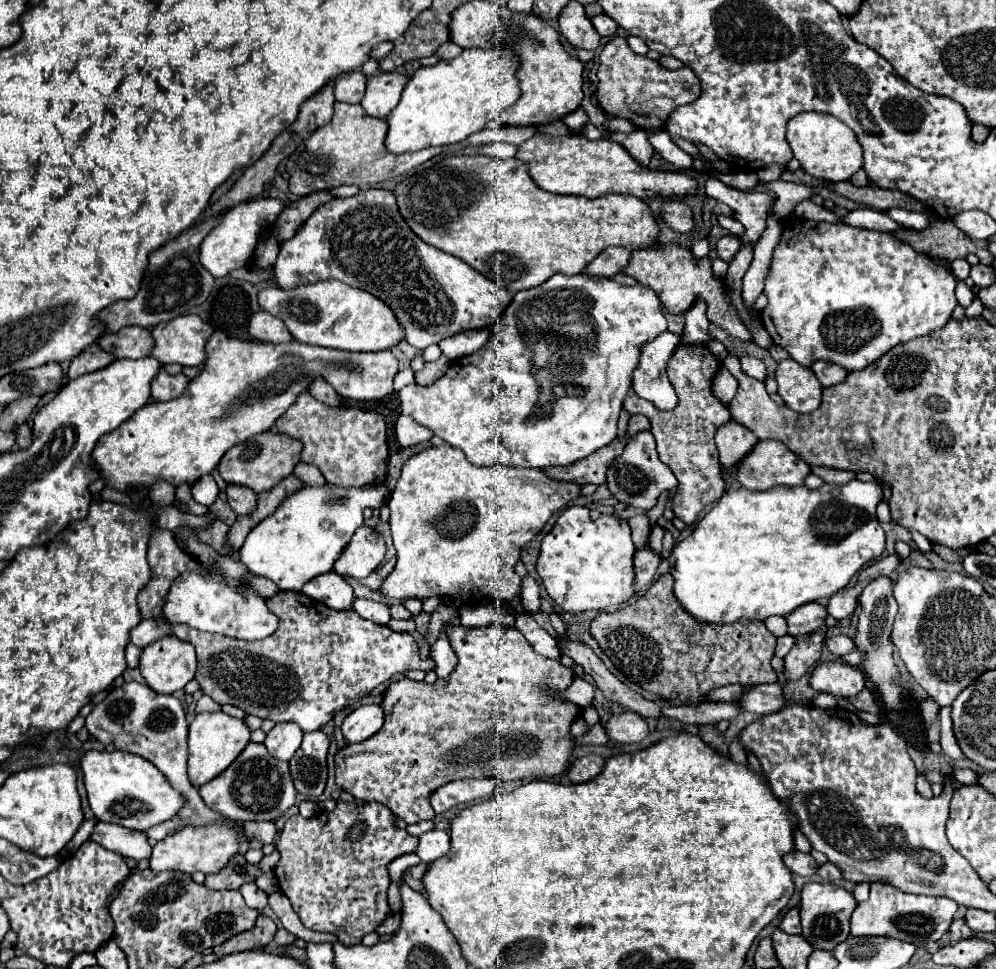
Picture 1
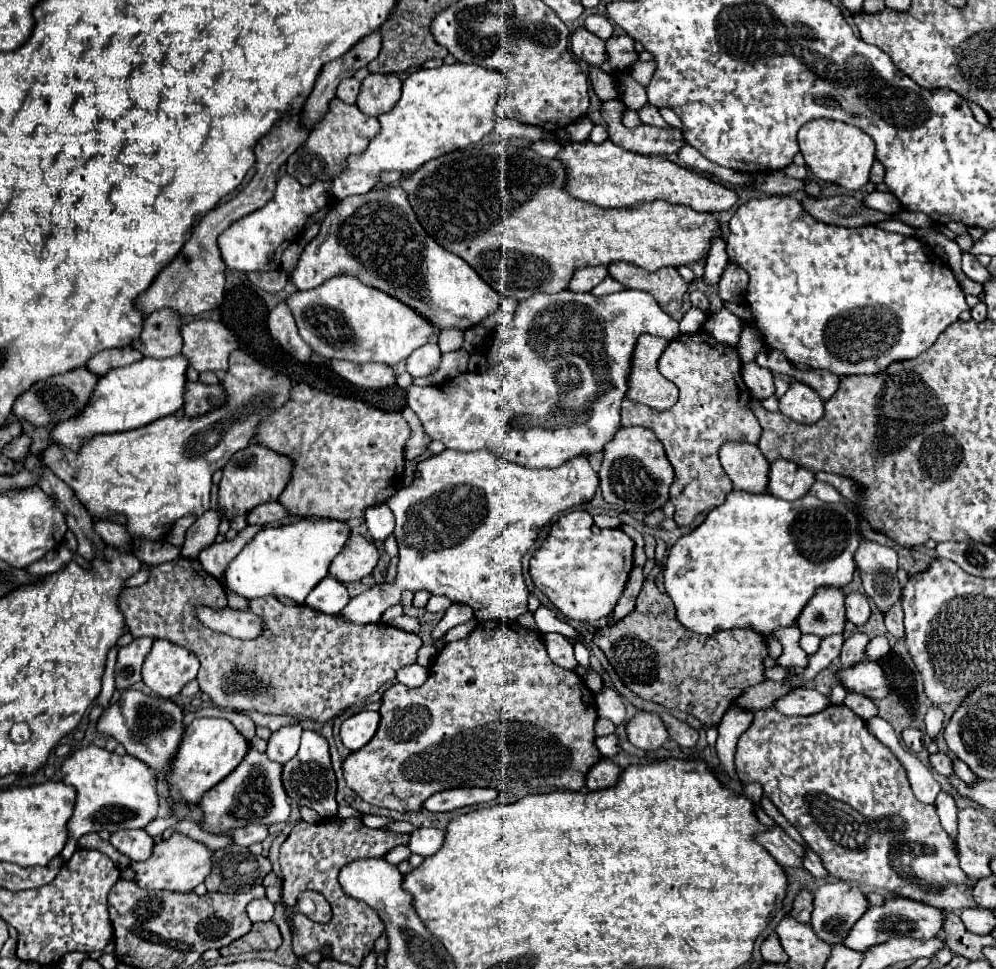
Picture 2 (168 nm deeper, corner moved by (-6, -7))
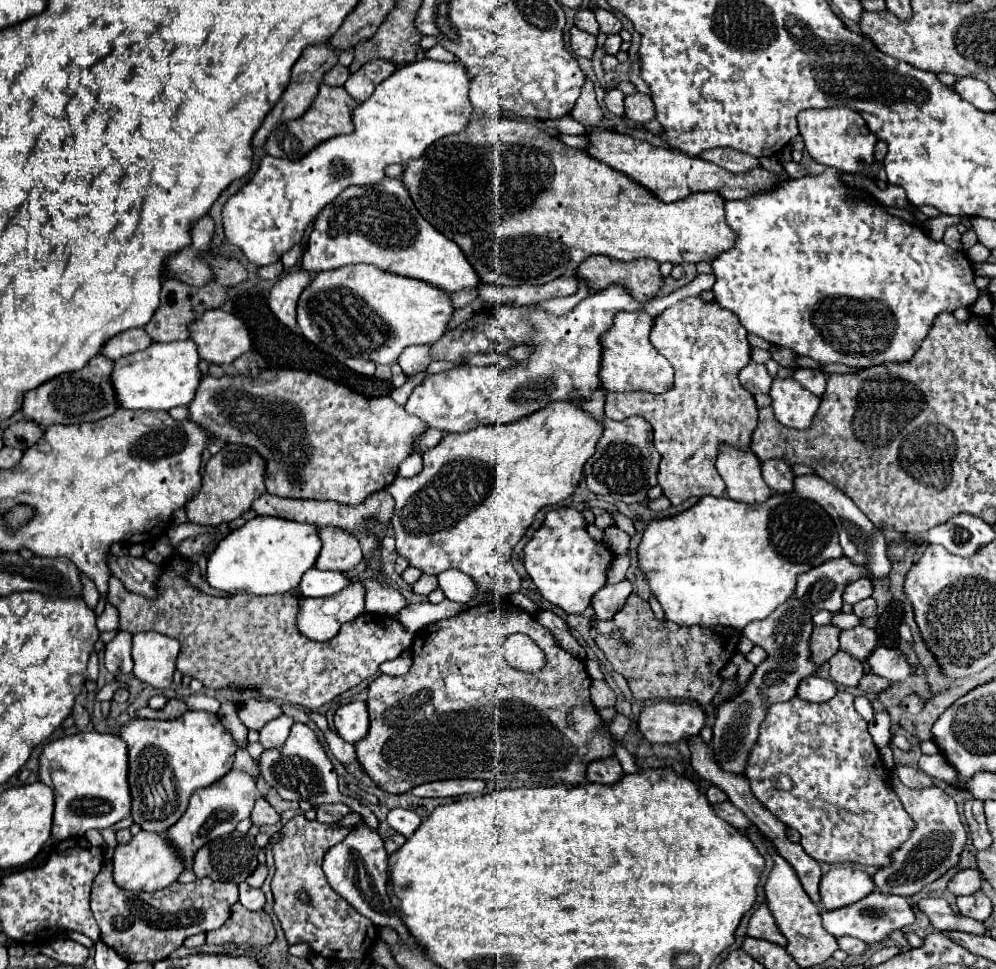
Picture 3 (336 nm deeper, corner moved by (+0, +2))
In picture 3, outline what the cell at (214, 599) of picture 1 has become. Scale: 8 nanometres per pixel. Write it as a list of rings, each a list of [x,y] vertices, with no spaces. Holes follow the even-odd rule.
[[[120,631],[108,645],[106,645],[106,669],[112,675],[128,675],[132,673],[132,635],[126,631]]]

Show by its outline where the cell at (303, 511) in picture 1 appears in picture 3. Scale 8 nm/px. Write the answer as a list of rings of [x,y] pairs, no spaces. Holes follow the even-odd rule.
[[[254,517],[230,531],[208,557],[208,583],[224,593],[276,595],[294,591],[302,575],[314,567],[322,541],[314,525],[280,517]]]

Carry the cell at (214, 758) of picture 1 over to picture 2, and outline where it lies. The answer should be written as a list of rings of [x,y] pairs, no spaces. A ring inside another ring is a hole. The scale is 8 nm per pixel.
[[[196,718],[192,724],[186,726],[182,746],[174,758],[174,770],[170,776],[170,792],[166,798],[162,798],[162,806],[166,806],[164,800],[184,798],[188,802],[200,802],[202,794],[216,786],[220,780],[224,780],[246,756],[248,752],[248,740],[234,728],[234,724],[226,718]]]

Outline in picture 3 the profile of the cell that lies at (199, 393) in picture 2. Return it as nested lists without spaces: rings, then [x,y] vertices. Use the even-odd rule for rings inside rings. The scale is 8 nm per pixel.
[[[266,369],[256,377],[224,375],[214,379],[206,375],[188,409],[190,421],[212,439],[248,445],[260,453],[266,461],[266,491],[270,495],[332,499],[348,505],[360,505],[368,495],[386,489],[394,481],[398,465],[416,451],[414,441],[428,429],[422,419],[408,415],[389,396],[366,397],[318,373],[296,369]]]

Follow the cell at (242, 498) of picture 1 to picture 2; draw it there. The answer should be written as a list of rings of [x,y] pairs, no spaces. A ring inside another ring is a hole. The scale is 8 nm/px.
[[[266,502],[266,504],[260,504],[256,508],[252,508],[248,514],[246,514],[246,520],[248,524],[272,524],[272,522],[278,522],[278,520],[284,520],[288,516],[288,512],[284,510],[282,504],[278,502]]]

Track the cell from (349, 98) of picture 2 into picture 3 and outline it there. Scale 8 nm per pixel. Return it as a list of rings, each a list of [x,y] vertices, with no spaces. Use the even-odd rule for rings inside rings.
[[[334,65],[334,67],[324,75],[324,83],[336,87],[336,85],[342,85],[348,77],[350,77],[348,67],[344,67],[344,65]]]

